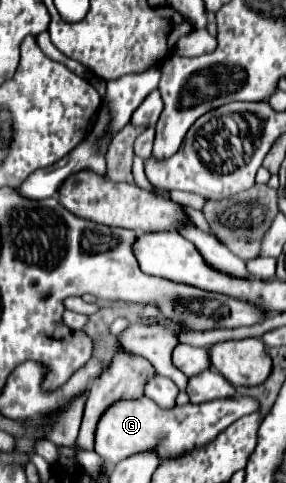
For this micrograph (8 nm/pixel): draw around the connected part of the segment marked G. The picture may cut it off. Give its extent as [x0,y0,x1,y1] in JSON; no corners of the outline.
[96,397,258,465]

